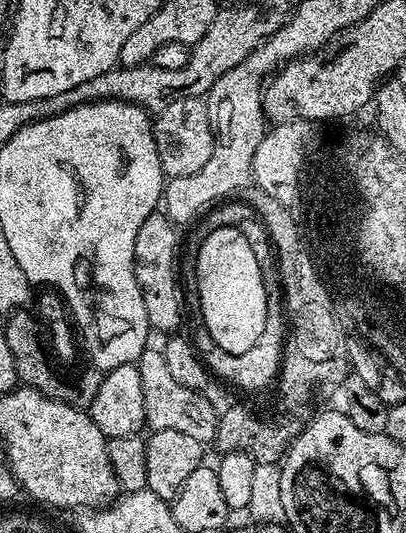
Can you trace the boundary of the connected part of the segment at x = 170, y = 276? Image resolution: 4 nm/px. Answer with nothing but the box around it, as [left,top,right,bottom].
[134,211,184,335]

